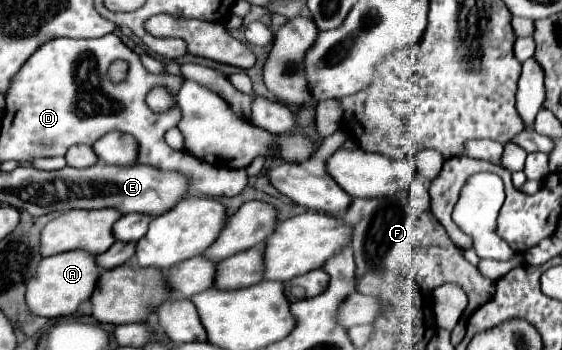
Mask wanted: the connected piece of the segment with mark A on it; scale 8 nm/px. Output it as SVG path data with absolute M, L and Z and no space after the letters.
M73 250L49 258L41 258L37 266L37 274L27 282L25 292L25 304L29 312L35 316L45 318L59 318L59 316L71 316L79 308L81 302L89 300L89 296L95 290L95 282L99 278L99 268L95 264L95 256L83 250Z

